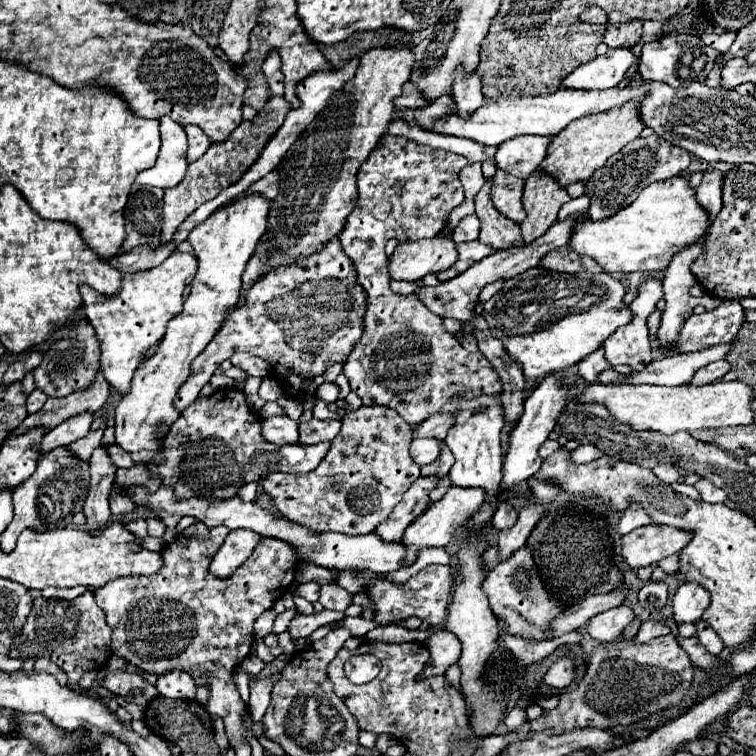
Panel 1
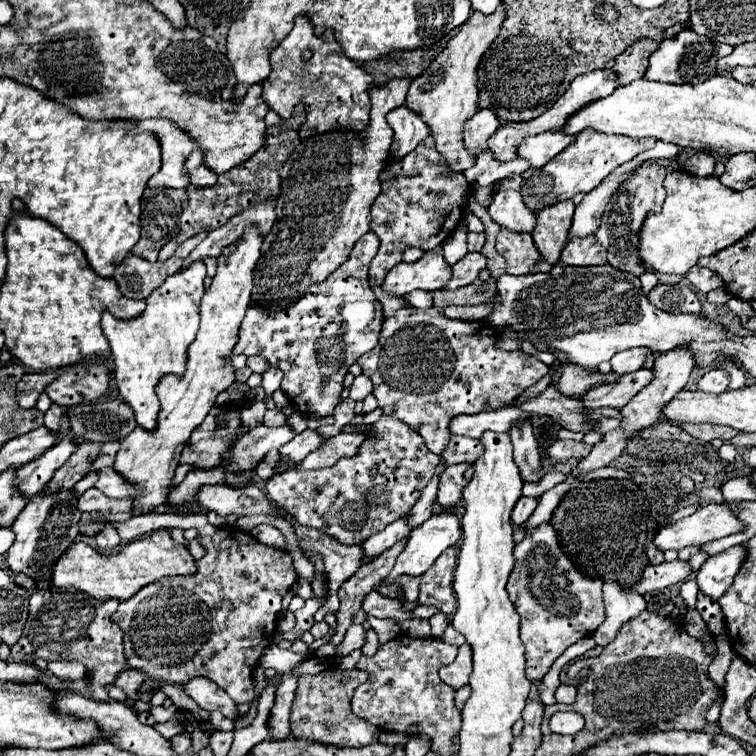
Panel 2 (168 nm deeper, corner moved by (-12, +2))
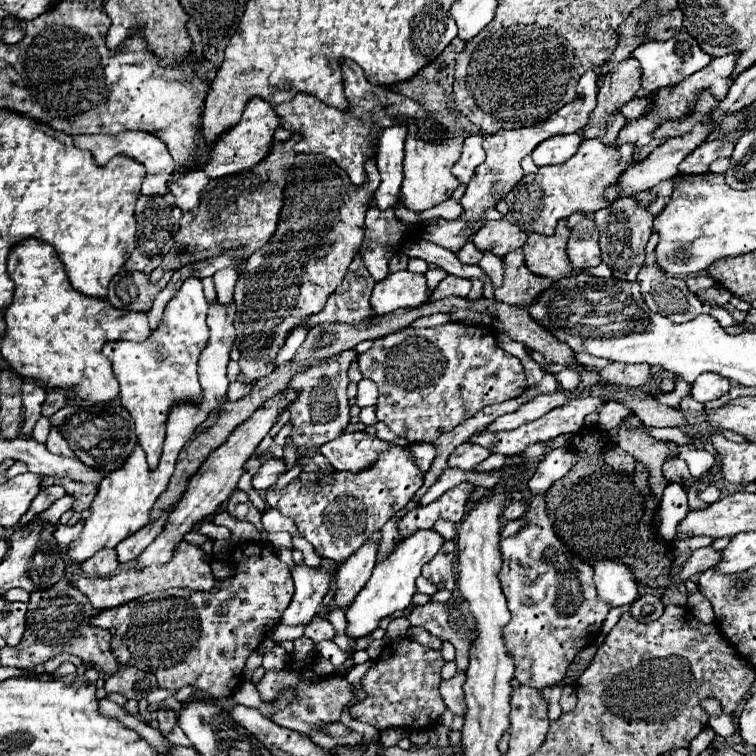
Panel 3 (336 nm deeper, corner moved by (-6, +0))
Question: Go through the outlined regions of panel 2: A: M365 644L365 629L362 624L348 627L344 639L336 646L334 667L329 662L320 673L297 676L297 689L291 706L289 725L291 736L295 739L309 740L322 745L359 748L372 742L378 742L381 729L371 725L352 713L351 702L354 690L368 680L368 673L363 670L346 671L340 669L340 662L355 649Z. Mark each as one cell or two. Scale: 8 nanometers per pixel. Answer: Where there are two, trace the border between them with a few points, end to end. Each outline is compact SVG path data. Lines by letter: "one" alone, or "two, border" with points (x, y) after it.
A: one

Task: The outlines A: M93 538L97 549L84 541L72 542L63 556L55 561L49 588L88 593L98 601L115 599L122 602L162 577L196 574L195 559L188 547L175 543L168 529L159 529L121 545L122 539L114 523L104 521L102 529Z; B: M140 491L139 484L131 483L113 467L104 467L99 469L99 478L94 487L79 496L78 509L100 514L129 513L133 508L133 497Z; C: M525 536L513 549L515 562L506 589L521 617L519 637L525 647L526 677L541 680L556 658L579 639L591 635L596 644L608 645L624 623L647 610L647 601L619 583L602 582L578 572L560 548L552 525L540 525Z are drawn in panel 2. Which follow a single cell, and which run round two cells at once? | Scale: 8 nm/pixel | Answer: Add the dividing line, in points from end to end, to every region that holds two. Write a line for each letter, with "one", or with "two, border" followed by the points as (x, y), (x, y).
A: two, border (121, 545), (109, 552), (96, 549)
B: two, border (94, 487), (114, 498), (132, 498)
C: two, border (603, 582), (602, 602), (604, 618), (591, 635)

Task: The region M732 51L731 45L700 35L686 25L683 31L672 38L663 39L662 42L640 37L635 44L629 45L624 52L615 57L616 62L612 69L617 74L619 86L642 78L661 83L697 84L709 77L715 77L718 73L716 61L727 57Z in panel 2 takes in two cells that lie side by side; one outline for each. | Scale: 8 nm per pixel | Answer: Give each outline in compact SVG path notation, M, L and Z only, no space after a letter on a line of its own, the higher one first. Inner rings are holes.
M685 26L672 38L663 39L658 49L650 55L649 67L645 73L645 79L672 84L697 84L706 81L709 77L715 77L716 61L727 57L732 53L733 48L727 43L712 40L710 37L700 35L692 30L690 26Z
M640 37L615 57L613 72L617 74L619 86L628 85L633 81L645 78L646 70L649 67L649 58L660 46L659 41Z

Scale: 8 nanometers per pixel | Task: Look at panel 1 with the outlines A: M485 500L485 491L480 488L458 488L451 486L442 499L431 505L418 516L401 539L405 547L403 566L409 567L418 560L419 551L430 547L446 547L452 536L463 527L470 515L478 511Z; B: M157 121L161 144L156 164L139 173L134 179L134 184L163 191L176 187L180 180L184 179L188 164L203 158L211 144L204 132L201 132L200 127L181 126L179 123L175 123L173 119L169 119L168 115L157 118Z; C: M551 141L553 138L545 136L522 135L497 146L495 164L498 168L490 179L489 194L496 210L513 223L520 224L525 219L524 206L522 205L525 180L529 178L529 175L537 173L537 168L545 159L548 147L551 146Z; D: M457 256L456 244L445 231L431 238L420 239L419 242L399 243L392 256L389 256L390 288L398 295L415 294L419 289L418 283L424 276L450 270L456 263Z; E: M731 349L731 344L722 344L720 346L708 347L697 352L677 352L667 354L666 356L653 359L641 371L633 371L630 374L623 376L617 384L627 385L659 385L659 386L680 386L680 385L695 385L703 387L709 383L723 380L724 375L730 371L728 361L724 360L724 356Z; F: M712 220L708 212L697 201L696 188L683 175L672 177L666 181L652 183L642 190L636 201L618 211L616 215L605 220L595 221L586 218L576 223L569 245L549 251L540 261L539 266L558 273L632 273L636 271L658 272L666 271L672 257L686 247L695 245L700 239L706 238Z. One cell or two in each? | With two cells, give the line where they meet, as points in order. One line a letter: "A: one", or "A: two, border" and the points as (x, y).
A: one
B: two, border (184, 126), (183, 129), (186, 136), (185, 158), (188, 163)
C: two, border (498, 168), (511, 174), (524, 180)
D: two, border (391, 280), (404, 281), (417, 283)
E: two, border (723, 359), (719, 358), (702, 366), (691, 378), (691, 383)
F: two, border (569, 246), (580, 254), (587, 254), (603, 270)

